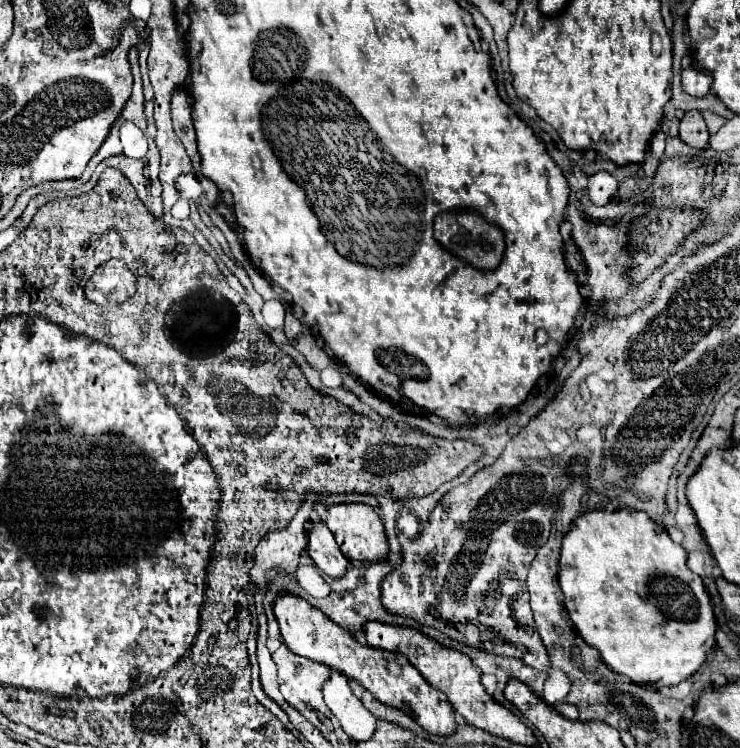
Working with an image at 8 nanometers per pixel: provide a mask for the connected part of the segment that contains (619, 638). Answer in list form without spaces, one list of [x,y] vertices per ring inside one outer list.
[[[618,508],[618,510],[592,510],[592,512],[584,512],[580,514],[568,534],[562,538],[562,550],[560,550],[560,562],[558,562],[558,584],[560,590],[564,594],[564,606],[568,610],[570,620],[574,622],[578,634],[584,638],[584,642],[592,648],[596,648],[600,652],[600,658],[606,666],[610,666],[614,672],[620,672],[624,676],[628,676],[634,684],[640,686],[652,686],[652,688],[664,688],[664,686],[676,686],[678,682],[690,678],[706,660],[706,652],[714,646],[714,632],[716,632],[716,622],[714,622],[714,612],[710,606],[710,598],[704,590],[704,582],[698,574],[690,572],[690,568],[686,566],[686,550],[682,548],[682,544],[676,544],[668,532],[654,524],[654,520],[650,520],[650,516],[646,512],[634,510],[634,508]]]

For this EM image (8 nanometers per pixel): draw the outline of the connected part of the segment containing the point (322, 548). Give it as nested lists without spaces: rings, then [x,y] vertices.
[[[314,520],[308,530],[308,554],[314,564],[332,578],[338,578],[346,570],[346,556],[342,556],[334,534],[324,526],[322,520]]]

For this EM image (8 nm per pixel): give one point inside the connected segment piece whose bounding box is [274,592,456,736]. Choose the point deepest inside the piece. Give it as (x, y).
(309, 633)

